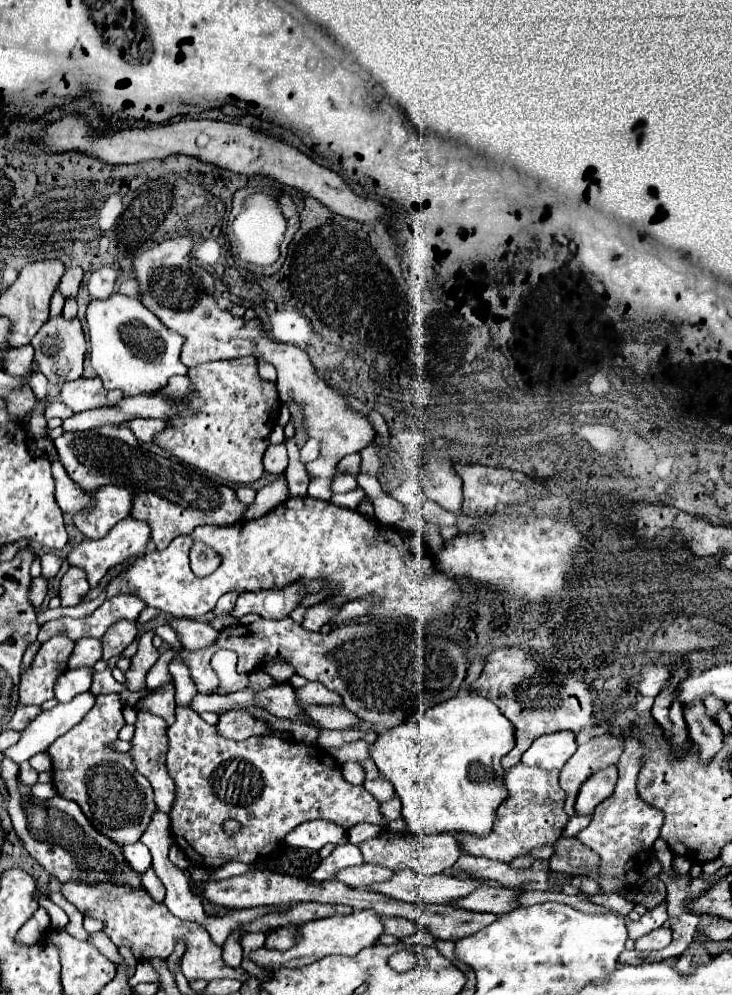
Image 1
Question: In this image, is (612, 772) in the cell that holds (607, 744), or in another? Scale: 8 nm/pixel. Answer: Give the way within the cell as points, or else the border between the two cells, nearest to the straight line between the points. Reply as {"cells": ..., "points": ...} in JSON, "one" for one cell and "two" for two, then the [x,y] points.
{"cells":"two","points":[[575,814],[575,802],[582,783],[585,783],[586,779],[589,779],[590,775],[593,775],[596,771],[601,771],[607,766],[616,766]]}

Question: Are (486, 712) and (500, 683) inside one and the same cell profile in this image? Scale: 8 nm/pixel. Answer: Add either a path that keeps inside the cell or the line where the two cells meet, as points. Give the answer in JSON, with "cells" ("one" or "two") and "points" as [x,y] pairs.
{"cells":"two","points":[[465,688],[473,691],[473,694],[483,695],[486,699],[490,699],[504,714],[504,717],[507,717],[514,724],[514,741]]}

